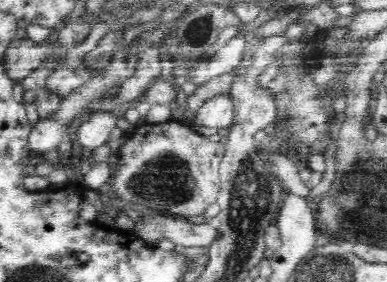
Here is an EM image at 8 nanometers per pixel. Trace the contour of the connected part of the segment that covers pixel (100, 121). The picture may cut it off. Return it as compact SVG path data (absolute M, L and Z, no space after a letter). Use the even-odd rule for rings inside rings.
M110 111L93 112L77 131L77 139L81 143L87 157L94 149L108 143L112 129L116 127L118 116Z

